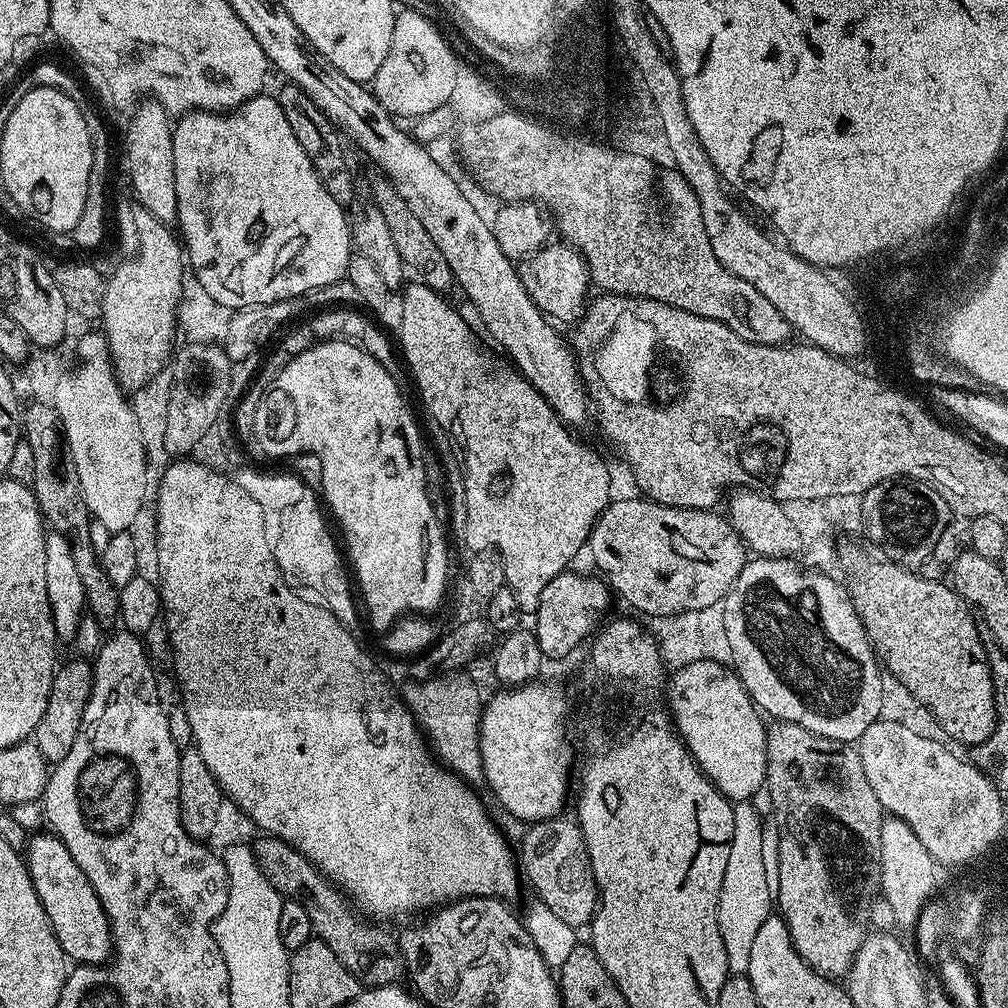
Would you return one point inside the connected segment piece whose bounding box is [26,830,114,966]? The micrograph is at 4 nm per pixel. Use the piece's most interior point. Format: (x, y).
(79, 921)

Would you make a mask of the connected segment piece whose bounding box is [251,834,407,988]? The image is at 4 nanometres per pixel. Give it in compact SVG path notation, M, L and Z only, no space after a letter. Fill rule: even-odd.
M267 834L261 835L258 838L260 839L255 843L253 842L251 849L255 854L257 862L259 862L259 868L263 870L268 881L280 892L281 896L298 902L306 910L315 939L321 940L326 946L330 947L330 950L337 955L338 960L351 973L355 974L365 987L392 986L399 983L401 981L399 980L400 976L403 977L407 971L407 964L404 960L404 955L401 954L397 935L384 929L387 927L362 919L351 906L349 899L323 873L320 873L300 851L291 847L285 840Z

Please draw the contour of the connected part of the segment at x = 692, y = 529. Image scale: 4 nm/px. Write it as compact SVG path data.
M613 499L592 527L586 545L592 560L600 567L599 575L609 589L632 608L651 618L682 614L686 610L702 610L702 606L721 603L744 569L746 549L743 540L732 531L731 520L707 508L671 508L654 500Z

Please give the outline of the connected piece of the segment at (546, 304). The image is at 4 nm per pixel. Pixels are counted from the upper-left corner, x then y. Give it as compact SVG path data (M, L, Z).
M564 242L559 243L549 243L535 255L528 256L518 268L520 281L545 316L553 321L575 321L586 304L584 295L588 292L588 284L590 285L590 269L587 260L575 248Z

